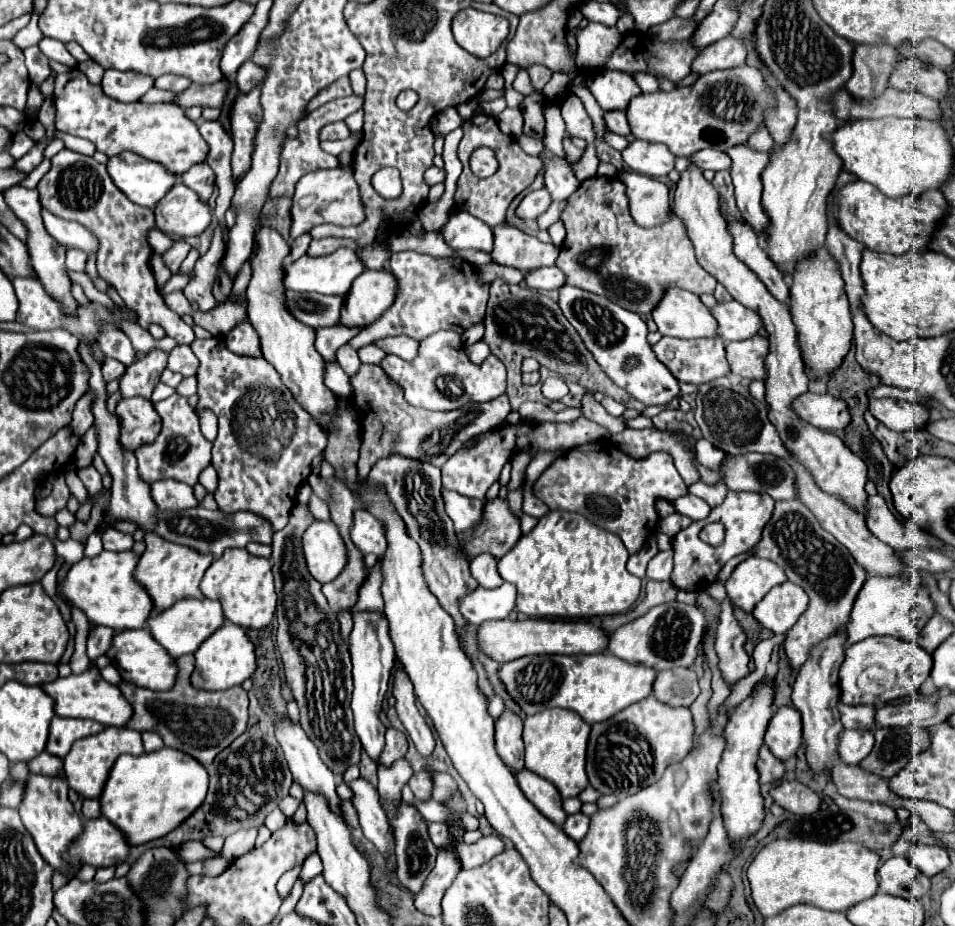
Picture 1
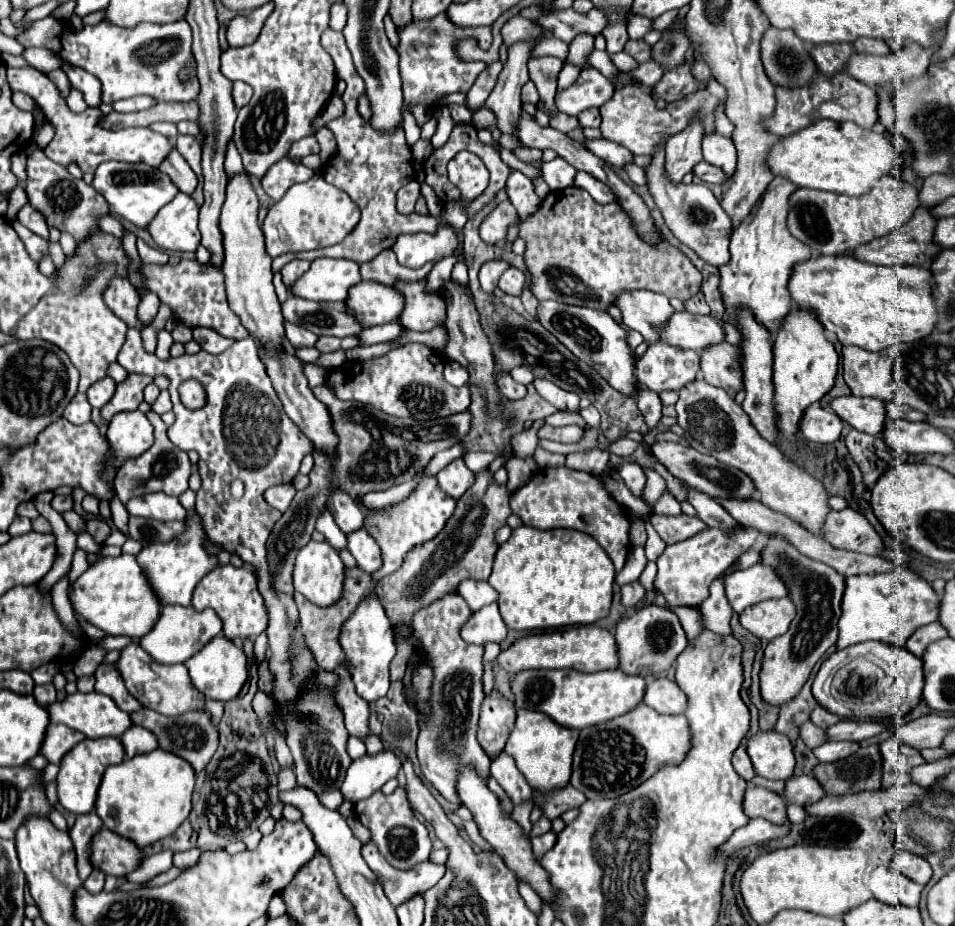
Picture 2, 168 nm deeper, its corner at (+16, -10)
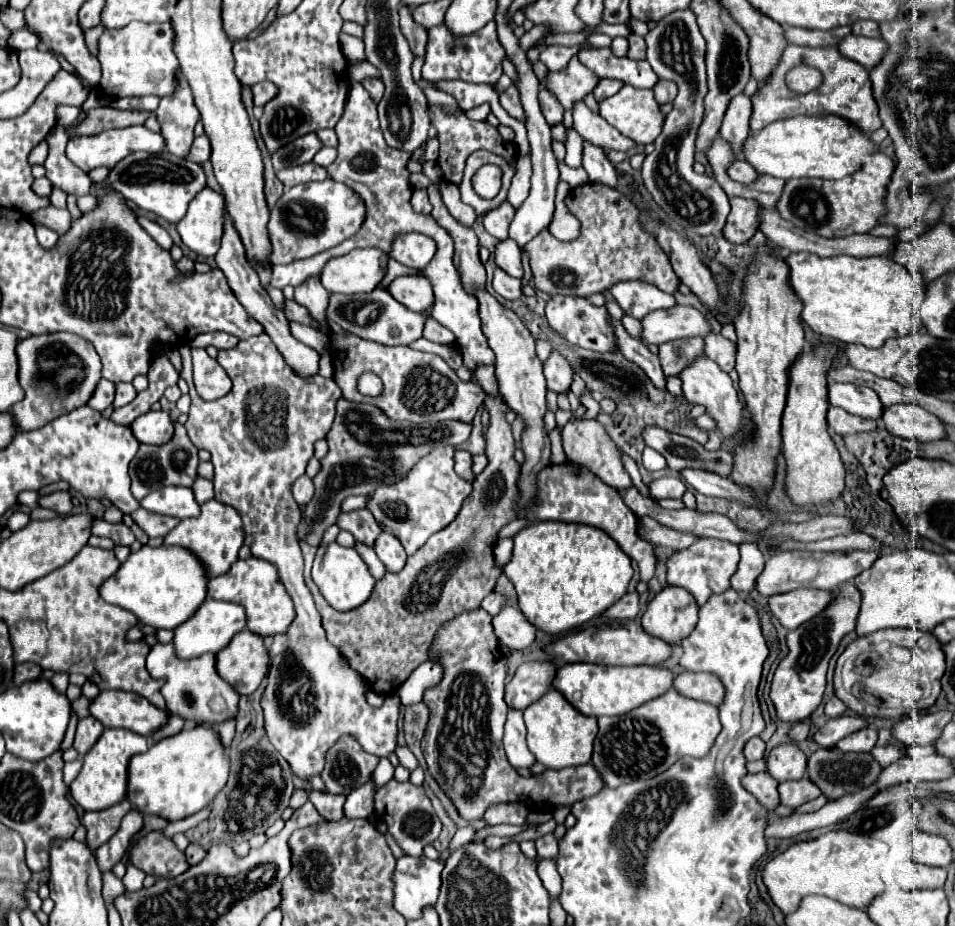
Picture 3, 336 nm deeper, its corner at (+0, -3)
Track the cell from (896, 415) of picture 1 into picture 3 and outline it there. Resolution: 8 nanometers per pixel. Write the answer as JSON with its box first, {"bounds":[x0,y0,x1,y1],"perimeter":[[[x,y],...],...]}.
{"bounds":[828,381,884,419],"perimeter":[[[836,381],[828,383],[828,403],[832,407],[840,407],[852,415],[868,419],[880,419],[880,413],[884,409],[872,389]]]}

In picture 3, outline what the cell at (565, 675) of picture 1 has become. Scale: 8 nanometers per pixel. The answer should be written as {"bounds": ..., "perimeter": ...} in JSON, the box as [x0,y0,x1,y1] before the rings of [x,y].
{"bounds":[554,663,674,717],"perimeter":[[[568,663],[558,669],[554,679],[554,689],[558,689],[580,713],[590,717],[602,715],[624,715],[650,699],[666,693],[672,687],[674,673],[666,667],[606,667],[594,663]]]}

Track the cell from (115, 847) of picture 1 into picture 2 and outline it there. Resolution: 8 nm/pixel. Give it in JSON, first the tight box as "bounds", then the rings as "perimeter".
{"bounds":[90,828,142,876],"perimeter":[[[102,828],[92,836],[90,862],[104,874],[126,876],[142,862],[142,850],[128,838],[120,838],[118,834]]]}

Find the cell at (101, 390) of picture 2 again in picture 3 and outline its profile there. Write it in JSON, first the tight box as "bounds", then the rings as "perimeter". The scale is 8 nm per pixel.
{"bounds":[114,383,136,407],"perimeter":[[[118,383],[118,385],[116,385],[114,407],[124,407],[124,405],[128,405],[134,397],[136,397],[136,389],[134,389],[132,383]]]}

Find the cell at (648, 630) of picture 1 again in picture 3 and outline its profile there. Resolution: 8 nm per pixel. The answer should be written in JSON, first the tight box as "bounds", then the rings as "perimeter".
{"bounds":[642,585,698,647],"perimeter":[[[666,585],[642,615],[646,633],[668,641],[672,647],[680,643],[698,623],[698,603],[686,589]]]}

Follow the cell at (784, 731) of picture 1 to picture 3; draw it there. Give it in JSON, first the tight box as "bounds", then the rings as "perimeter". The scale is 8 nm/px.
{"bounds":[768,743,806,781],"perimeter":[[[796,743],[778,745],[768,755],[768,773],[778,781],[802,779],[806,773],[806,755],[798,749]]]}

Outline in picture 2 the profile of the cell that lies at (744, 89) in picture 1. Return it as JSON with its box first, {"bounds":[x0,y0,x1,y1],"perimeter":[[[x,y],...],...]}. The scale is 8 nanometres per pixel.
{"bounds":[600,86,716,156],"perimeter":[[[622,86],[616,88],[612,100],[608,100],[602,108],[602,124],[600,124],[600,132],[606,140],[616,142],[624,148],[628,148],[634,154],[640,156],[654,156],[656,148],[660,144],[664,144],[670,136],[674,136],[676,132],[682,132],[686,128],[686,124],[690,124],[692,118],[700,118],[700,124],[704,128],[704,136],[714,132],[714,110],[716,110],[716,96],[712,96],[708,90],[698,90],[692,96],[686,96],[684,100],[676,100],[672,104],[666,104],[666,108],[656,108],[652,96],[638,88],[638,86]]]}

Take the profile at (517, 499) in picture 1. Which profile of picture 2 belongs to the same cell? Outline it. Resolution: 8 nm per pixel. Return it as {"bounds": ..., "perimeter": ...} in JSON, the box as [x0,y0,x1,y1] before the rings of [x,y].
{"bounds":[506,458,536,494],"perimeter":[[[510,458],[508,462],[506,462],[506,470],[508,470],[508,484],[506,484],[506,488],[508,488],[508,492],[510,494],[514,494],[520,486],[524,486],[534,474],[536,474],[536,464],[534,464],[534,460],[532,458]]]}

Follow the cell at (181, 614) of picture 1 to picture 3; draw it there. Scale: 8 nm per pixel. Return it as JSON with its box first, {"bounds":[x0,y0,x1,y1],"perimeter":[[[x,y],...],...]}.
{"bounds":[174,599,246,659],"perimeter":[[[206,599],[202,603],[202,607],[182,625],[178,625],[174,629],[174,647],[176,647],[176,655],[182,659],[192,659],[192,657],[200,657],[204,653],[218,653],[222,651],[236,633],[246,629],[246,613],[244,607],[236,605],[236,603],[224,603],[224,601],[216,601],[216,599]]]}

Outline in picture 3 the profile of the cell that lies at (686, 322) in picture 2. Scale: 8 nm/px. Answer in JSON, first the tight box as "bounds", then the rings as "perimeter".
{"bounds":[640,305,710,345],"perimeter":[[[684,305],[652,311],[648,313],[648,317],[642,317],[640,323],[642,323],[640,339],[646,345],[662,345],[666,341],[694,337],[694,335],[706,337],[710,333],[710,325],[704,319],[704,315],[694,307],[684,307]]]}

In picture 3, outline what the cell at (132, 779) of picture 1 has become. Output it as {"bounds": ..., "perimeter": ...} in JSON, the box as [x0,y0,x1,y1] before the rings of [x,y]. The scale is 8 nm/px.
{"bounds":[128,725,230,821],"perimeter":[[[188,725],[178,735],[154,743],[146,753],[134,755],[128,767],[128,799],[144,815],[158,815],[168,821],[186,819],[208,807],[224,781],[228,781],[230,761],[218,731],[208,725]]]}

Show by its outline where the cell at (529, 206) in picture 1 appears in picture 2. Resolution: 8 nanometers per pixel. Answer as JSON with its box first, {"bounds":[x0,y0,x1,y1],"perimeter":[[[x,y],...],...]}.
{"bounds":[480,200,518,244],"perimeter":[[[510,200],[500,202],[480,226],[480,238],[488,244],[500,244],[508,236],[508,224],[518,220],[518,212]]]}

